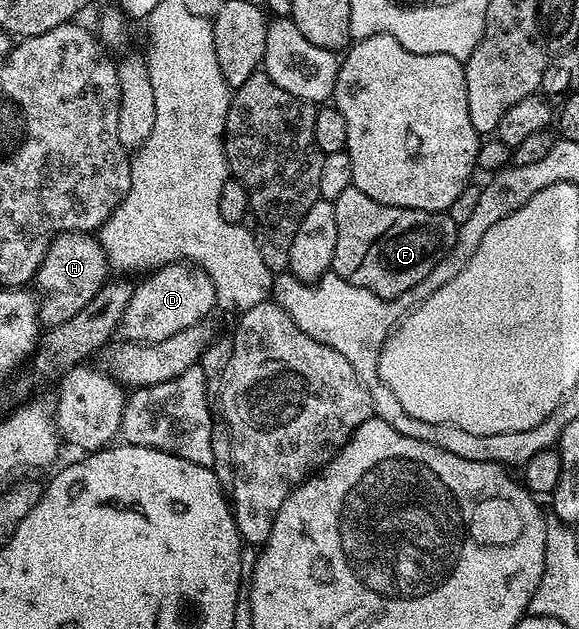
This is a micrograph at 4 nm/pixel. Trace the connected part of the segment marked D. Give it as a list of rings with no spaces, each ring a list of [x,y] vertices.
[[[187,262],[167,264],[145,275],[140,285],[131,289],[132,297],[120,319],[119,331],[123,339],[133,340],[135,344],[157,344],[174,338],[178,330],[207,321],[212,308],[217,307],[214,282],[197,268]]]

